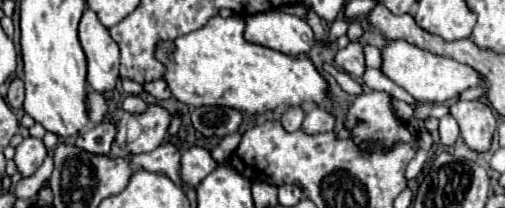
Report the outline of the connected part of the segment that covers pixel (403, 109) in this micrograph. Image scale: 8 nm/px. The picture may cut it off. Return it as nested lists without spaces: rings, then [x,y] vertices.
[[[393,98],[393,112],[403,122],[408,122],[413,117],[413,109],[407,103]]]

